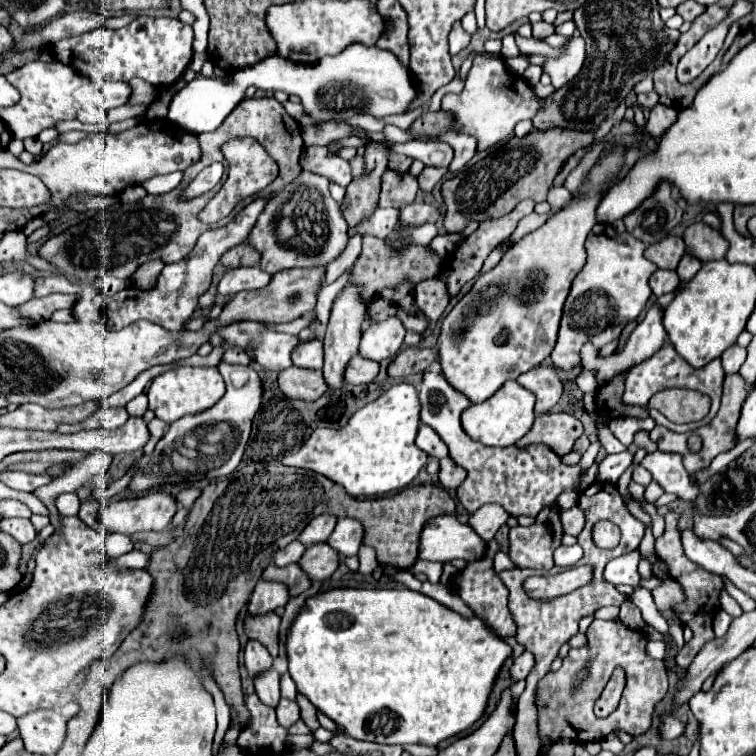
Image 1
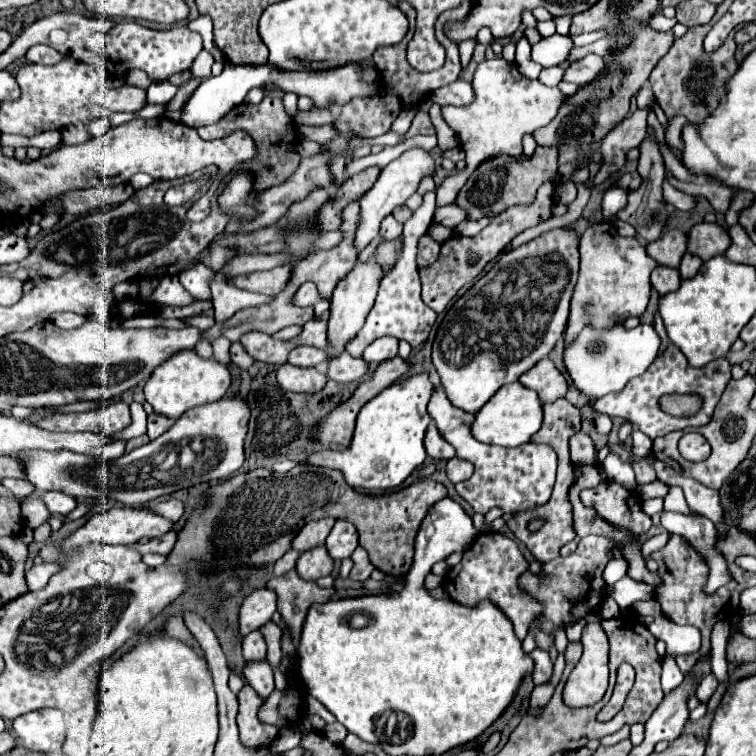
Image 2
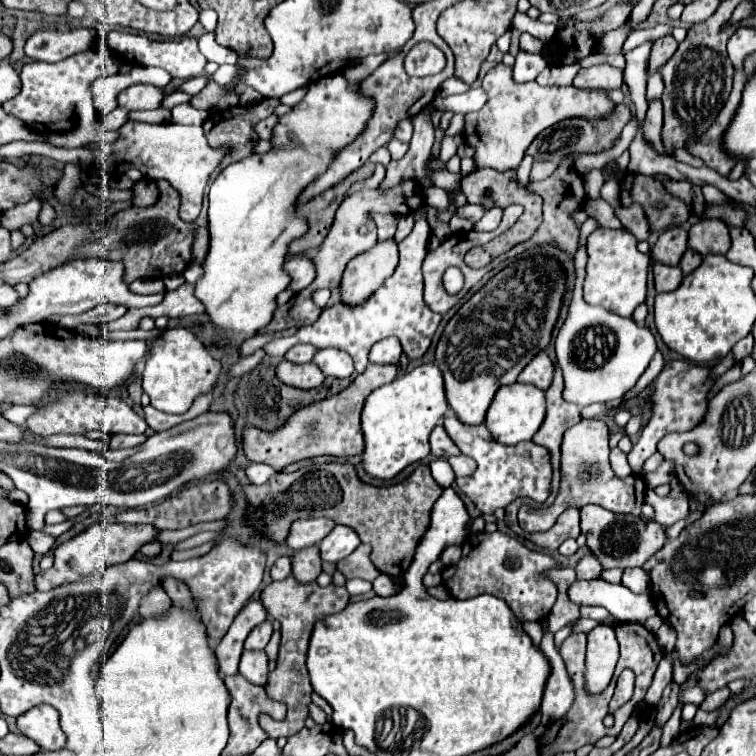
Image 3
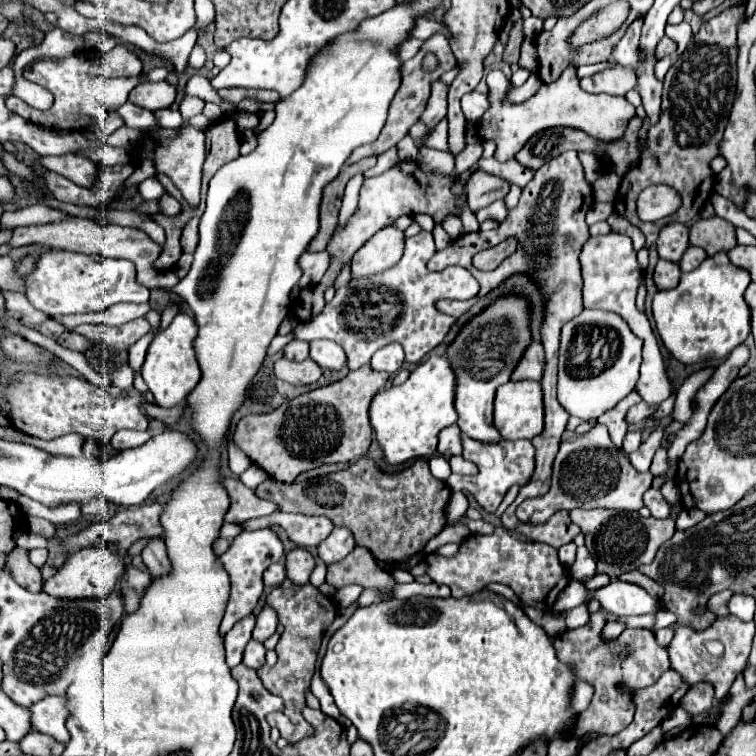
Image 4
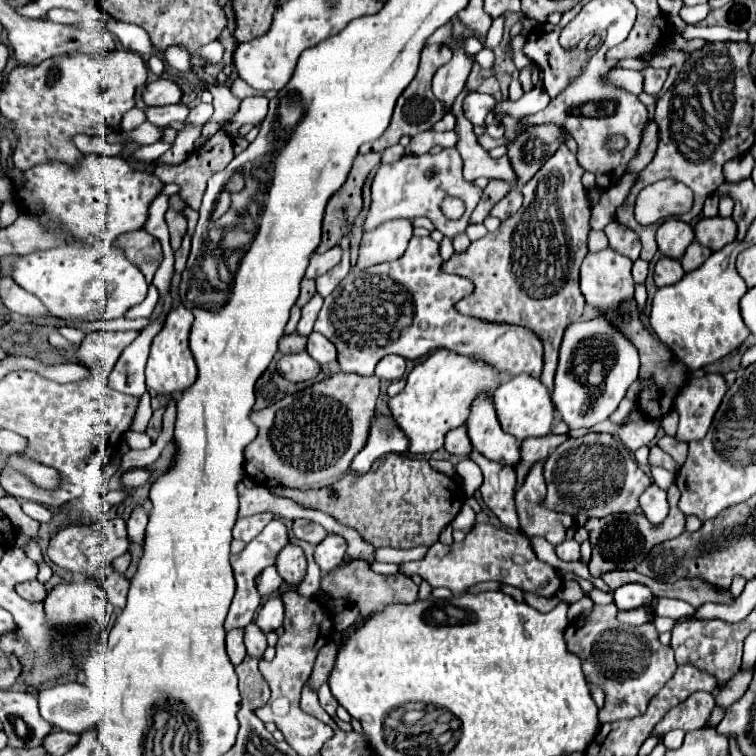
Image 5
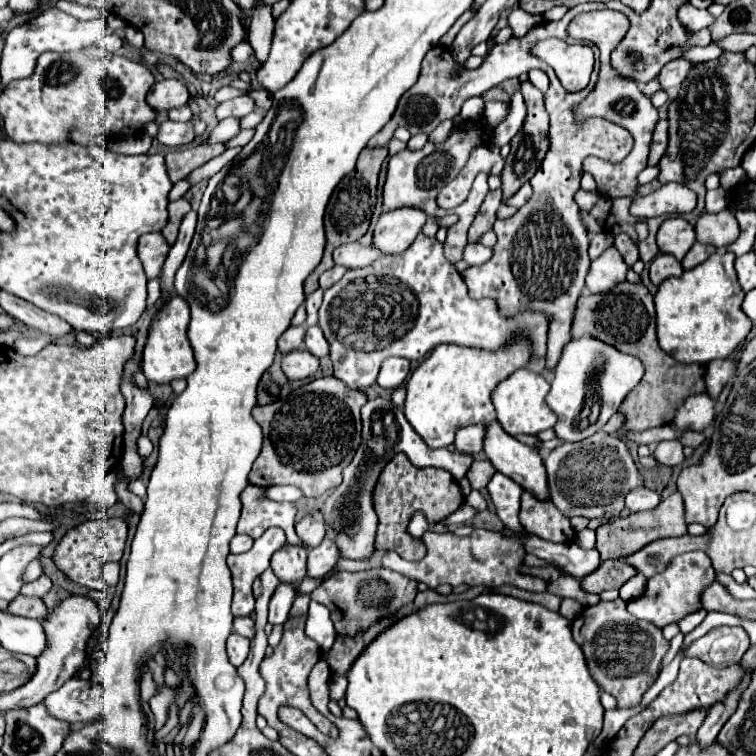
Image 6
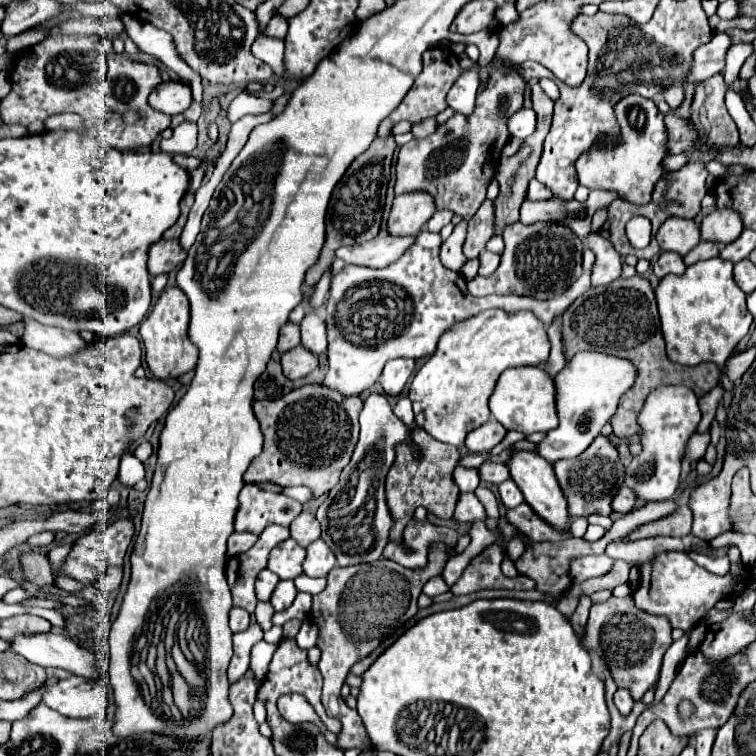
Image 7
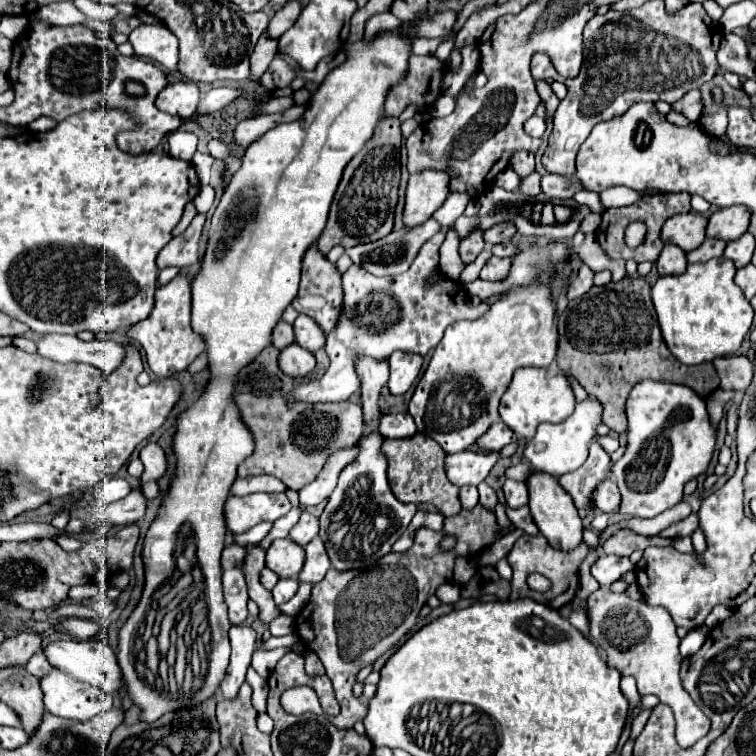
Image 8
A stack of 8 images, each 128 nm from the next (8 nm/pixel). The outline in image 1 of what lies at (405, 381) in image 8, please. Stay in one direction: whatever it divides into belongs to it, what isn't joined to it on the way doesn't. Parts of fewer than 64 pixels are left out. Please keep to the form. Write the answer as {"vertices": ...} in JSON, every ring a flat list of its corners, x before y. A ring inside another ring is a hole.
{"vertices":[[396,316,386,318,384,322,368,322,368,328,362,332,360,356,376,362,394,358,402,348,404,334,404,324]]}

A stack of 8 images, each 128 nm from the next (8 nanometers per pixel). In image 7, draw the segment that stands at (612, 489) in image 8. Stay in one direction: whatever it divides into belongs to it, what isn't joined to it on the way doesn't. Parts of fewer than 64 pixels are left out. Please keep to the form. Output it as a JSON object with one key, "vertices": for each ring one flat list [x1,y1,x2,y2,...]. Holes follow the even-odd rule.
{"vertices":[[620,486,618,494,612,500,614,512,628,514,628,512,634,510,634,506,636,506,636,494,632,494,632,490,628,490,628,486]]}

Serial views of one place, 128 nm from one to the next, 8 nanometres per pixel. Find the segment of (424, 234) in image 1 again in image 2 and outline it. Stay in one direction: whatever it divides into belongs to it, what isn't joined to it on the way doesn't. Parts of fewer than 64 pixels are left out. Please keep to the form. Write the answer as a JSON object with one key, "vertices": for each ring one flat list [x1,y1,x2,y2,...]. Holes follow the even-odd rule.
{"vertices":[[430,224,430,228,428,228,428,232,426,232,428,236,432,236,438,244,442,244,442,242,446,242,446,238,450,238,454,232,450,230,450,228,446,228,446,226,442,226,442,224]]}

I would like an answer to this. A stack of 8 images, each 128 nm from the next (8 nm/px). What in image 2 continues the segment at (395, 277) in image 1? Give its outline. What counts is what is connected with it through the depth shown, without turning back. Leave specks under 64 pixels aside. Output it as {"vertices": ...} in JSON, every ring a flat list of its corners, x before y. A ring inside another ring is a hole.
{"vertices":[[422,236,420,242,418,242,418,266,424,268,424,266,430,266,432,262,436,262,436,258,440,256,440,244,434,242,430,236],[402,238,386,240,380,244,380,248,376,248,376,254,372,260,376,260,376,264,380,264,384,272,388,272,392,270,392,264,396,264,396,258,400,256,400,246,402,246]]}

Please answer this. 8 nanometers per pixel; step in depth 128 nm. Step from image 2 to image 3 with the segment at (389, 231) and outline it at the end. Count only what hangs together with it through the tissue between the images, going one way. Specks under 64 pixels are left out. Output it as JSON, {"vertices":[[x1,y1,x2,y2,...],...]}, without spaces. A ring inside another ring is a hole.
{"vertices":[[408,214,408,216,400,216,400,220,398,220,398,230,396,230,396,234,394,234,394,240,400,242,402,238,406,238,406,236,410,234,412,226,414,226,414,218,412,218,410,214]]}

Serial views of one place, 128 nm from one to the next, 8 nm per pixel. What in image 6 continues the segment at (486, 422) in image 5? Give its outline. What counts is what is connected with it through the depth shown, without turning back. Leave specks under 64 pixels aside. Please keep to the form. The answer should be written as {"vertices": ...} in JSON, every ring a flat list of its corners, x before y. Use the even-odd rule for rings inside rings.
{"vertices":[[492,420,486,424,486,434,484,434,484,454,492,462,492,466,516,480,524,490,536,494,538,498,548,498,548,484,546,484,546,470,542,464,542,458,536,450,528,448,526,444,518,442,514,436,504,432,504,428,498,424,498,420]]}

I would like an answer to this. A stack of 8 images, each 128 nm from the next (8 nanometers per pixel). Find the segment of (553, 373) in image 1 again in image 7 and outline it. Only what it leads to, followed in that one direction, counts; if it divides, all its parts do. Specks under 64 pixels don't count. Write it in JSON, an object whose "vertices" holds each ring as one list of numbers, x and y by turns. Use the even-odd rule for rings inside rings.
{"vertices":[[422,230,414,244,402,258,386,266,384,270,372,270,364,266,344,266,340,274,332,278,330,296,326,302,326,328,328,328,328,362,330,370,324,384,336,388,344,396,358,396,366,388,378,382,384,364,392,358,424,358,436,350,440,336,452,328,454,322,468,320,482,310,502,308,506,314,520,310,532,310,544,326,550,326,554,316,560,316,580,294,590,288,590,268,594,264,594,252,584,248,584,272,562,294,552,300,540,302,522,296,482,296,474,298,466,290,466,278,460,272,452,272,442,266,438,258,440,236]]}

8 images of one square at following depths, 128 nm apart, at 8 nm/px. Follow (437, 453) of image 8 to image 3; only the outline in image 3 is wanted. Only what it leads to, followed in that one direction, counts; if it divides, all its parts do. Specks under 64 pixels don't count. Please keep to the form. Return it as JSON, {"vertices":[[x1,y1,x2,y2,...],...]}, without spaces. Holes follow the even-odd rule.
{"vertices":[[324,462,300,468,292,474,276,472,266,484,246,484,242,490,248,500,244,520,264,538,282,544,292,522,324,516,336,524,354,528,360,540,372,546,372,564,382,574,402,576,414,558,416,544,428,528,430,510,444,488,432,478,426,464,420,464,414,474,406,478,406,484,376,488,362,484,356,478,354,466,348,462]]}

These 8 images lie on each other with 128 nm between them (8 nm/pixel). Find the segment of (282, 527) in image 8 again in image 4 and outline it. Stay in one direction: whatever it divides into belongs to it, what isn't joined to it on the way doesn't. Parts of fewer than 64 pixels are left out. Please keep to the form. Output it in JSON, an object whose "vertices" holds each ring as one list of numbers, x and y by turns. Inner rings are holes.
{"vertices":[[264,528,264,530,254,530,254,532,240,532,230,548,218,556,218,560,222,562,224,570,228,572,230,576,230,600,228,600,228,606,226,606,226,612,224,612,224,618,222,618,222,624,220,624,220,634,226,636,226,632,244,616,248,616,258,598,262,596,264,592,264,582,262,582,262,574,264,570,272,564,272,562,278,562,280,556,284,554,284,548,282,548,282,542,278,540,278,536,270,530,270,528]]}

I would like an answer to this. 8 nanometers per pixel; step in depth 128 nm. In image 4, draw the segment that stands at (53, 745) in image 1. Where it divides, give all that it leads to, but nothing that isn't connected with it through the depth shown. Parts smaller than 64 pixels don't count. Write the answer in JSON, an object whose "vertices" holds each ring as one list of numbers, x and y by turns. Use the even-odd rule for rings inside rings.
{"vertices":[[46,696,30,706,30,714,32,714,32,728,36,732,48,734,64,744,70,740,70,734,64,726,64,720,68,716,68,706,64,698]]}

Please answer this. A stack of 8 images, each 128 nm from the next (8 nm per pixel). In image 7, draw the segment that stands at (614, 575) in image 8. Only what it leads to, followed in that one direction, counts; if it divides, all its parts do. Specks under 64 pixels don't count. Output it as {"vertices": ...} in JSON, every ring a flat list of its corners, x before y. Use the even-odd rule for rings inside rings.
{"vertices":[[606,554,602,556,584,556,584,558,574,558,574,562,570,562,570,574,572,574,572,582,584,582,588,578,594,576,602,576,612,568,614,560,608,558]]}

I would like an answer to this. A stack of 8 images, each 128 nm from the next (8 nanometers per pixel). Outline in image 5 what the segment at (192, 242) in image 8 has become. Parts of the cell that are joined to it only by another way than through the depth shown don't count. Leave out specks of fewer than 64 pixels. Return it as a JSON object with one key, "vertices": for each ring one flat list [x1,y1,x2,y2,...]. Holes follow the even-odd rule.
{"vertices":[[134,230,128,234,120,234,116,238,116,246,124,252,124,256,142,270,148,284,152,284,154,272,162,262,160,242,150,236,146,230]]}

